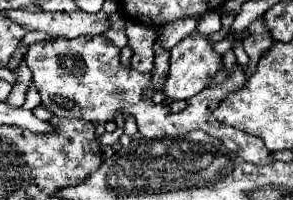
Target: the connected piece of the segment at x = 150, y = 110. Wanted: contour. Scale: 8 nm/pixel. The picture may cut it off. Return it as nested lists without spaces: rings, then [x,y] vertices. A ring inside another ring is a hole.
[[[79,36],[73,40],[67,38],[57,38],[53,42],[37,42],[29,48],[25,62],[29,70],[33,72],[33,84],[37,86],[41,94],[41,104],[49,108],[55,116],[65,116],[65,118],[83,118],[87,122],[97,122],[105,124],[109,120],[115,120],[119,114],[127,112],[135,116],[139,132],[143,138],[163,138],[163,136],[179,136],[187,134],[191,130],[203,130],[217,140],[221,140],[231,152],[241,156],[245,162],[257,164],[257,166],[267,166],[273,162],[271,152],[265,148],[263,140],[257,136],[251,136],[247,132],[239,132],[231,126],[221,124],[215,116],[213,110],[231,94],[243,88],[247,82],[245,70],[235,64],[233,72],[227,76],[225,82],[217,86],[209,86],[203,92],[191,96],[187,100],[187,108],[173,114],[165,104],[155,104],[149,96],[145,96],[145,90],[151,86],[153,72],[137,72],[135,68],[127,68],[121,64],[121,50],[107,40],[107,36]],[[53,96],[61,96],[67,100],[73,100],[73,108],[63,108],[53,100]]]

